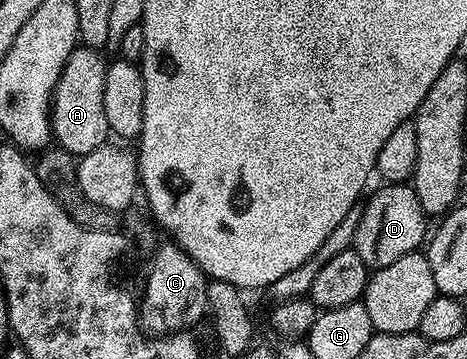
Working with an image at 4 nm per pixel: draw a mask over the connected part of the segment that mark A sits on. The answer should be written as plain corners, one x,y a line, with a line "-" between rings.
77,47
67,59
61,77
54,87
51,108
52,136
60,148
74,155
84,155
95,151
101,145
106,144
111,137
107,114
103,112
103,83
105,82
107,61
106,58
101,58
101,55
96,49

